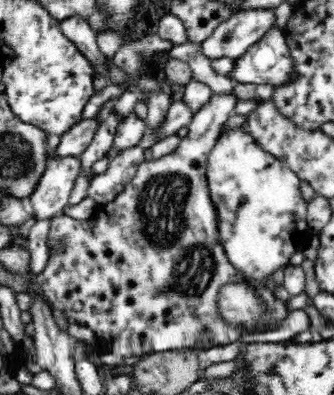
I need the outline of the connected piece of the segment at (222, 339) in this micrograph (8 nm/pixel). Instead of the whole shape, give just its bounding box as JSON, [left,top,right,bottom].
[35,94,291,358]

